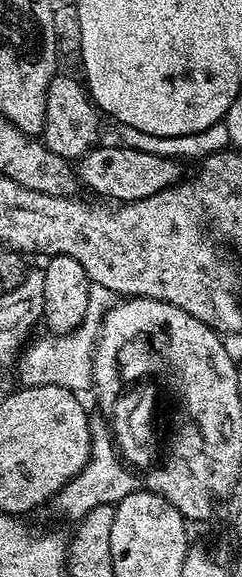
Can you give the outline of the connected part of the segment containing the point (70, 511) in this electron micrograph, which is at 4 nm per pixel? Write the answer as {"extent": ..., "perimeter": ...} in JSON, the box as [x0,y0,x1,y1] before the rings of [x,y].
{"extent":[55,414,135,521],"perimeter":[[[90,414],[89,428],[93,438],[93,454],[90,455],[84,469],[71,482],[63,485],[63,489],[55,496],[58,513],[66,515],[67,518],[73,519],[72,521],[84,519],[87,513],[91,513],[91,509],[95,509],[99,505],[108,503],[115,505],[135,490],[132,475],[134,472],[126,466],[118,454],[113,432],[110,431],[110,424],[107,422],[106,416]]]}

